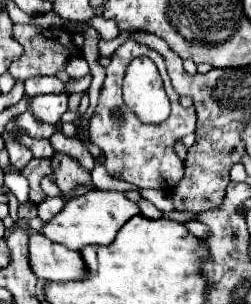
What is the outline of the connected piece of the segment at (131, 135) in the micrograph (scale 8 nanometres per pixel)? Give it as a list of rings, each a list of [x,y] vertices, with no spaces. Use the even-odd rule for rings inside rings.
[[[128,40],[128,42],[122,44],[122,52],[112,54],[112,64],[106,68],[106,82],[100,90],[98,106],[96,106],[89,121],[89,135],[92,138],[92,144],[96,144],[104,152],[104,166],[106,166],[106,170],[112,178],[124,180],[124,182],[128,182],[132,186],[138,186],[138,188],[172,190],[172,188],[178,186],[178,182],[184,176],[184,164],[174,152],[174,142],[178,138],[182,138],[184,134],[194,132],[194,128],[196,128],[196,110],[194,108],[182,108],[178,104],[178,98],[180,96],[174,92],[174,88],[170,84],[170,78],[168,78],[166,66],[164,66],[164,58],[158,52],[152,52],[150,48],[144,48],[142,44],[136,44],[134,40]],[[138,56],[146,56],[152,62],[156,62],[158,72],[160,72],[160,76],[164,80],[164,86],[166,86],[166,94],[172,102],[172,114],[162,124],[144,124],[144,122],[140,122],[134,116],[134,112],[126,108],[126,104],[122,100],[124,70]]]

